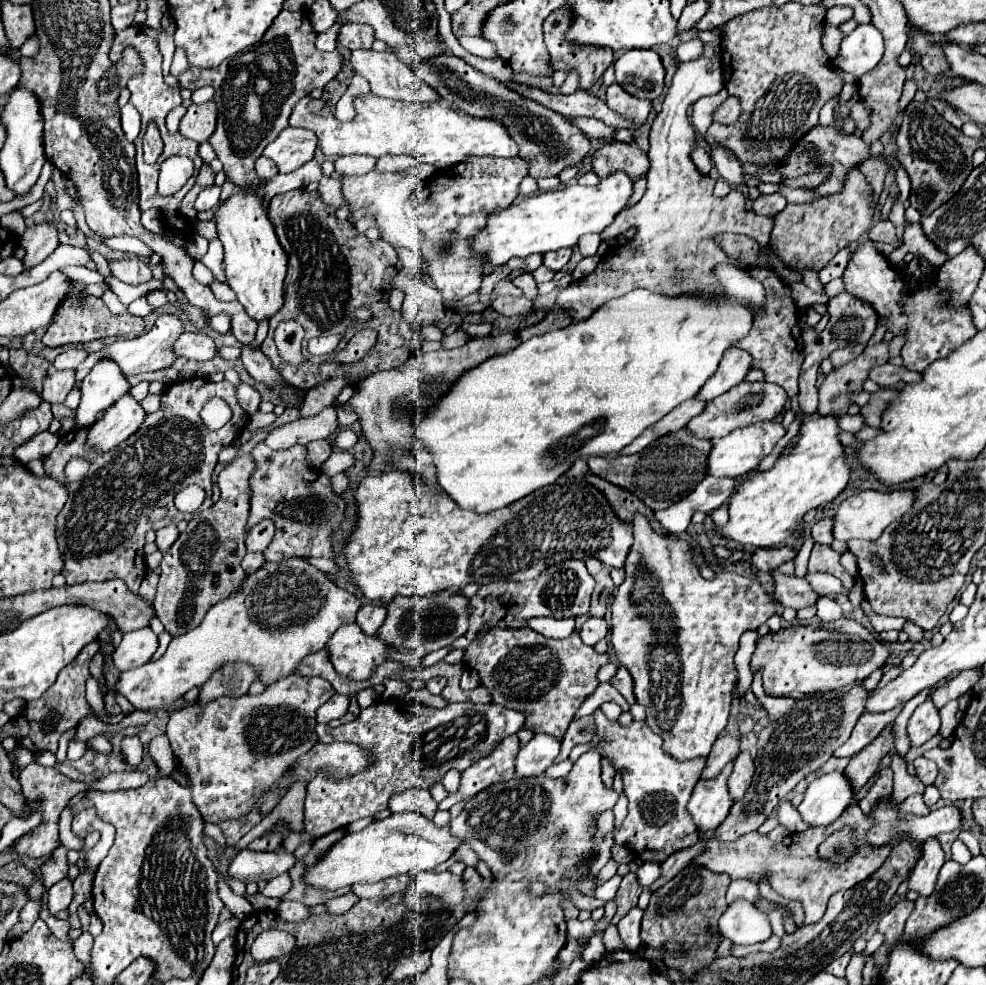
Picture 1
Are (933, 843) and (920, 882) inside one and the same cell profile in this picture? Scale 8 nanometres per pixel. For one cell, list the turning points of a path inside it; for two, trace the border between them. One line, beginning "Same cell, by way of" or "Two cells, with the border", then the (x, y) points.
Same cell, by way of (928, 871)

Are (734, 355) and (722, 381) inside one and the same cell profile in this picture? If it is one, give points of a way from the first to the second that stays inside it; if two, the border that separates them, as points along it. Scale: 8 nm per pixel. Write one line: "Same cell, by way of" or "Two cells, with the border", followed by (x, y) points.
Same cell, by way of (730, 370)

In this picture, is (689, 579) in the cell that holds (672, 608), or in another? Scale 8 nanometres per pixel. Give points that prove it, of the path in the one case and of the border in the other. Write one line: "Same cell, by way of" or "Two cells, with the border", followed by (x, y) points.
Same cell, by way of (677, 599), (677, 582)

